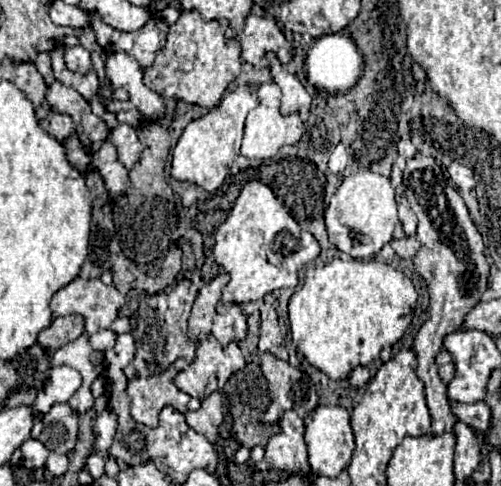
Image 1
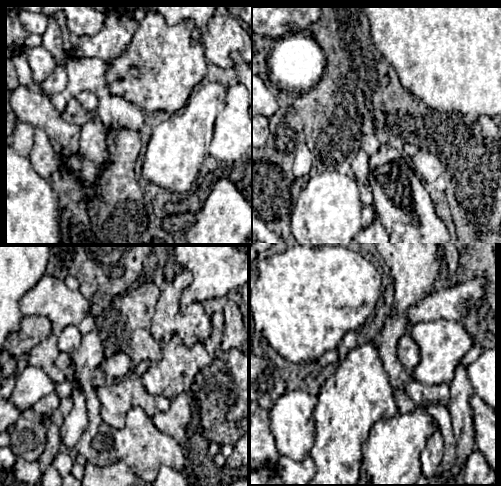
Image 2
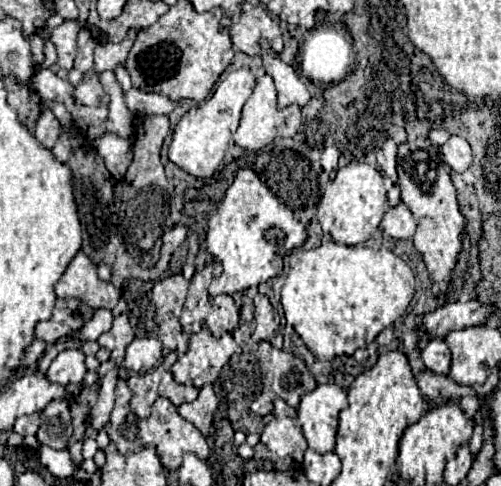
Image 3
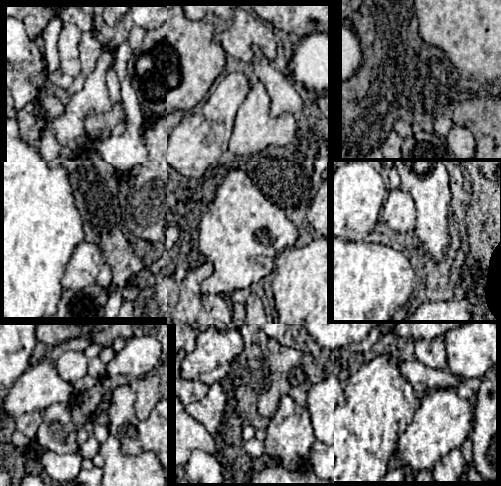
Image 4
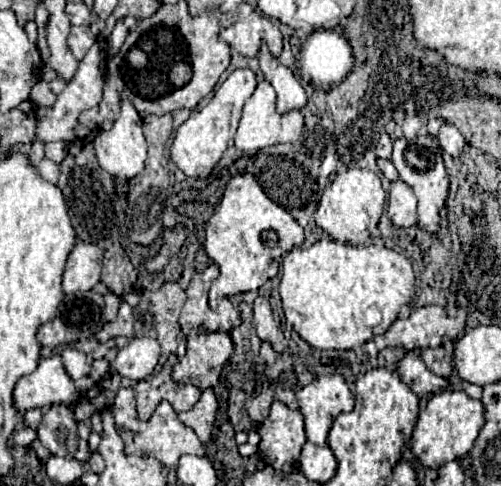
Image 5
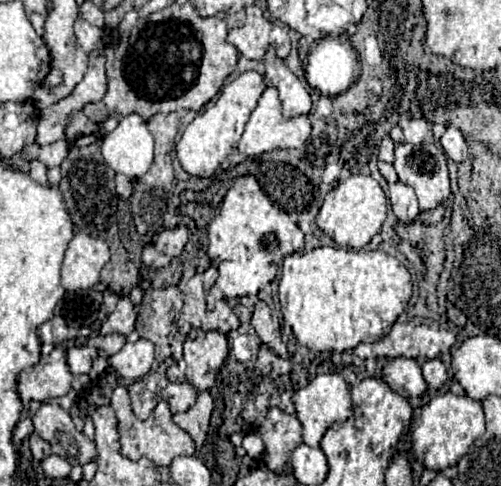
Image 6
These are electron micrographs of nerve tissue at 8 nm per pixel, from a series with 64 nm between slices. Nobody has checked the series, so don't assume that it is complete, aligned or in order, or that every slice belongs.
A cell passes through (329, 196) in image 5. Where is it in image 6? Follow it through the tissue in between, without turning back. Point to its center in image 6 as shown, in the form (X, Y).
(354, 213)

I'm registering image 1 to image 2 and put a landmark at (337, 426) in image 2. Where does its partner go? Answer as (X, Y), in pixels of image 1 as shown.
(372, 438)

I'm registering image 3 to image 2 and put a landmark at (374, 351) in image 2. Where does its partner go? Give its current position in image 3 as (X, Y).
(404, 352)

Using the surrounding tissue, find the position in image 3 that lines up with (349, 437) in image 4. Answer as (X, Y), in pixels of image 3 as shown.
(355, 442)

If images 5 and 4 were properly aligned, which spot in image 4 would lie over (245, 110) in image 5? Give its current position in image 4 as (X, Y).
(238, 116)

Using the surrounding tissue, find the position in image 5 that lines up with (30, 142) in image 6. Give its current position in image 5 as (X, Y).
(25, 148)

